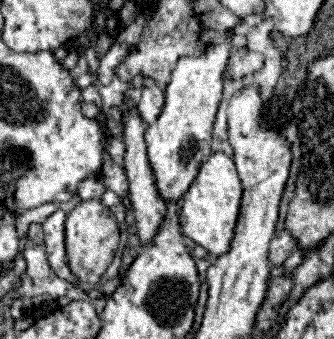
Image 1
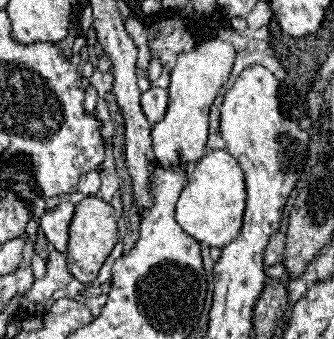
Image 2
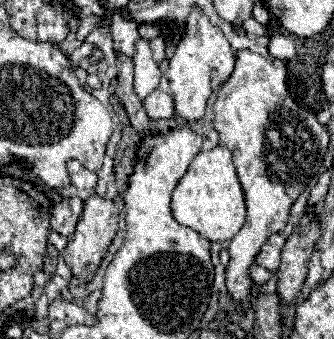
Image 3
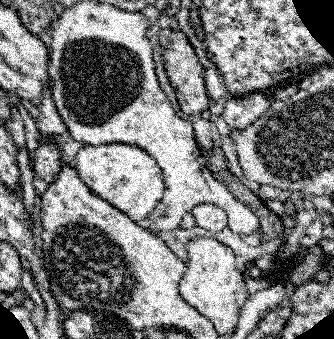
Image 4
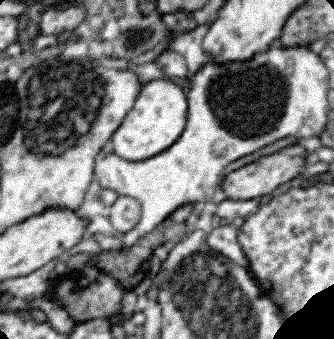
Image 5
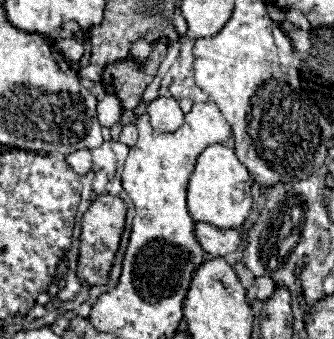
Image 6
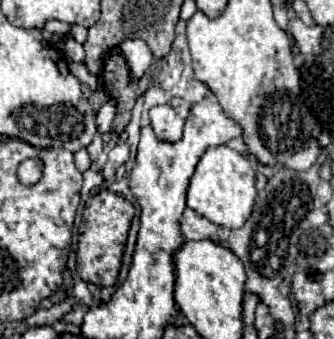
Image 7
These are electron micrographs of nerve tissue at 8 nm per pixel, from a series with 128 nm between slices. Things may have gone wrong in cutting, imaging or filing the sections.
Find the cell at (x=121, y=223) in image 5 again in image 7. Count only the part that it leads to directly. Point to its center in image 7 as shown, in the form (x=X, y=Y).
(x=169, y=128)

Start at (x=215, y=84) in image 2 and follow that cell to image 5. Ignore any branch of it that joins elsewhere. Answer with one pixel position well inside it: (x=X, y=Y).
(x=24, y=248)

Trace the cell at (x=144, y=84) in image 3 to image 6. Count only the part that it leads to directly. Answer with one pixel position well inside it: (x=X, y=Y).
(x=158, y=267)

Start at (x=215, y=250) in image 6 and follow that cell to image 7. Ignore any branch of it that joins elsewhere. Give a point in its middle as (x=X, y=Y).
(x=194, y=227)

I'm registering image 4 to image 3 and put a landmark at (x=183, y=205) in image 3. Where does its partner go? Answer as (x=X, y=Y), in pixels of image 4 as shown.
(x=133, y=151)

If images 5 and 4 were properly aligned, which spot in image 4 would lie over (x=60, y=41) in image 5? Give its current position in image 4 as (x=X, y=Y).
(x=29, y=264)

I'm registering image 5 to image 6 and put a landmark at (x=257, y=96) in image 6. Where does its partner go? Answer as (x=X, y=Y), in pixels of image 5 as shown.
(x=52, y=153)

